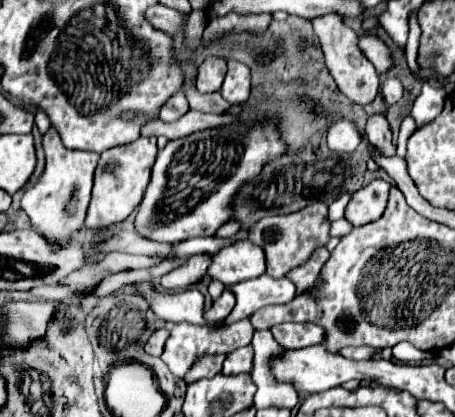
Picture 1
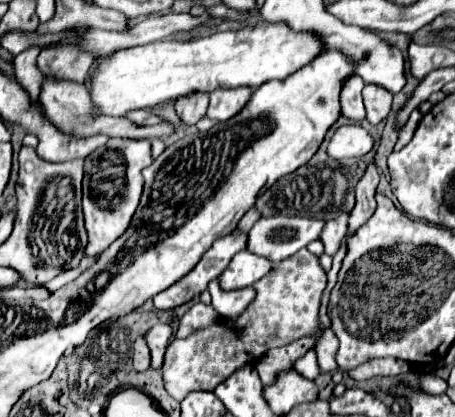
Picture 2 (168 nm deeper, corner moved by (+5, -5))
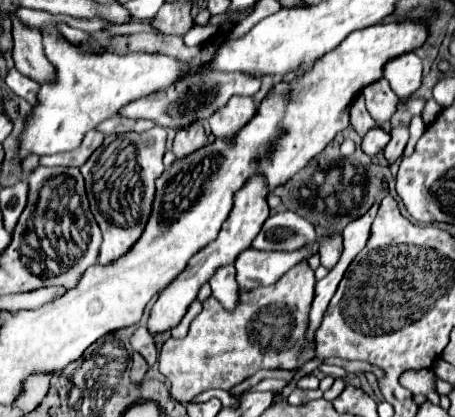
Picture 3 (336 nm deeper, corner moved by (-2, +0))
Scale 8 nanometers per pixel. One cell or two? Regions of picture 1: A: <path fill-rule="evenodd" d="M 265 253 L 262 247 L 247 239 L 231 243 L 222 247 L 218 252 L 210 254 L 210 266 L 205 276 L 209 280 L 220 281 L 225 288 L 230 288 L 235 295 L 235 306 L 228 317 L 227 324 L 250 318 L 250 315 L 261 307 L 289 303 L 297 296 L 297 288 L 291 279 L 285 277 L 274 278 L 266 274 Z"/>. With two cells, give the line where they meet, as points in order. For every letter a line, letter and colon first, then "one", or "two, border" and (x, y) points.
A: two, border (265, 272), (257, 277), (236, 282), (229, 287)

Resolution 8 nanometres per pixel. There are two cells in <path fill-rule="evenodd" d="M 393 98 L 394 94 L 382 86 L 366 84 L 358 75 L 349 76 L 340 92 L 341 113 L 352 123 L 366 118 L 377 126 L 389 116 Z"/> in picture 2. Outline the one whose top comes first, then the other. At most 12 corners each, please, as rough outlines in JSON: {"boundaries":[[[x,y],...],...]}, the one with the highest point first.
{"boundaries":[[[358,75],[344,80],[341,113],[352,123],[366,118],[365,84]],[[365,84],[362,97],[368,122],[377,126],[391,112],[394,94]]]}

